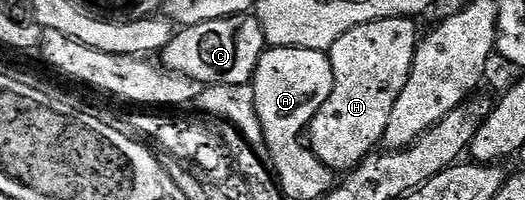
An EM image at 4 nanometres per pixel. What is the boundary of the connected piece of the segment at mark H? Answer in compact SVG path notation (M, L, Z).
M412 18L384 19L371 21L367 25L359 25L351 29L351 33L343 33L335 45L327 53L333 66L333 77L327 101L315 113L307 128L307 146L309 150L323 161L334 173L348 173L362 163L385 137L387 117L391 117L391 109L395 109L395 101L399 101L399 93L403 85L407 85L407 77L411 73L413 58L417 52L419 31Z

